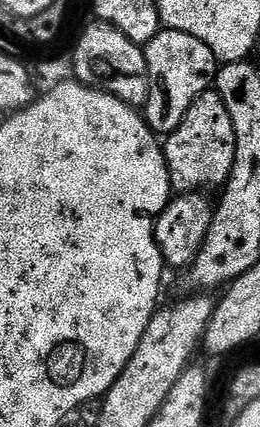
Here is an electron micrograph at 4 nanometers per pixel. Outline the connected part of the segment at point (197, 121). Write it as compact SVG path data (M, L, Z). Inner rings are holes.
M208 89L205 94L199 94L190 104L182 124L170 135L163 139L164 162L168 166L168 176L172 180L172 187L177 193L191 193L204 186L221 187L231 174L231 165L234 164L235 140L234 120L230 120L230 112L226 112L226 104L222 96L215 89Z

